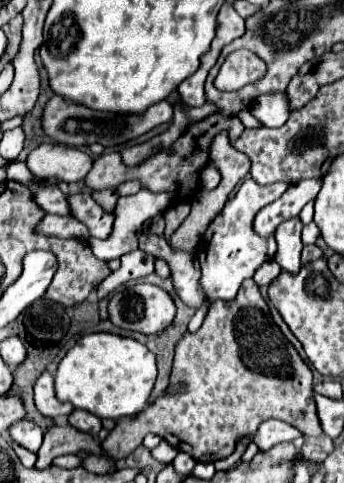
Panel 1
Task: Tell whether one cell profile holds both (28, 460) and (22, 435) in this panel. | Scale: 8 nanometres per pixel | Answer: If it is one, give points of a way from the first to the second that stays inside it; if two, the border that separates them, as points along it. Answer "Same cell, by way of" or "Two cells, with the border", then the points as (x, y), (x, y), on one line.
Two cells, with the border (14, 444), (20, 445), (21, 447), (24, 447), (25, 449), (28, 449), (29, 451), (32, 451), (33, 453), (37, 454)

